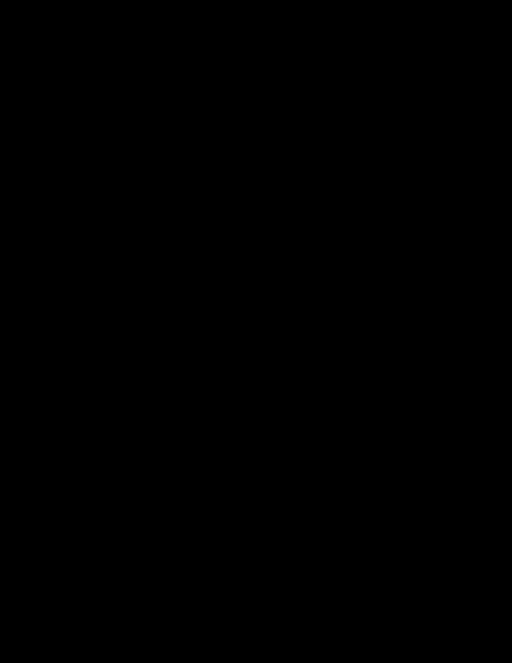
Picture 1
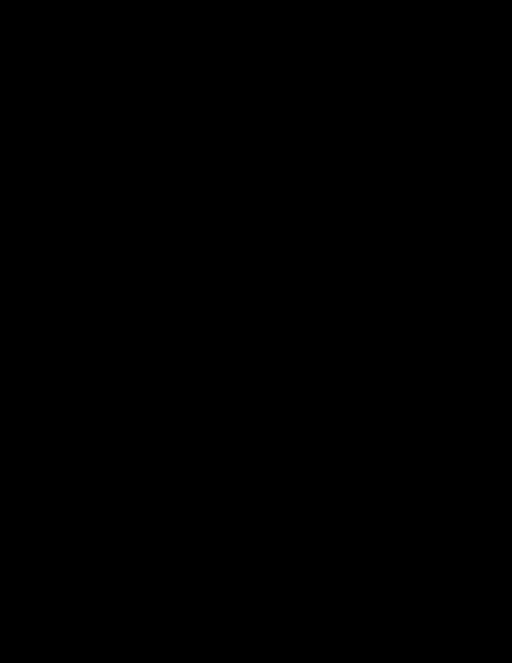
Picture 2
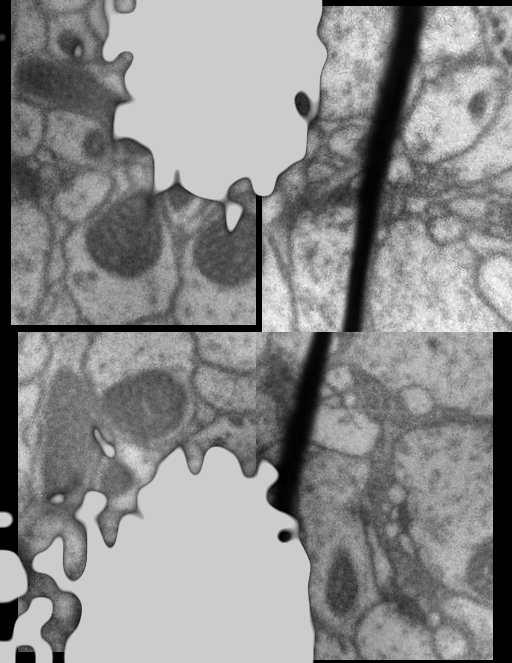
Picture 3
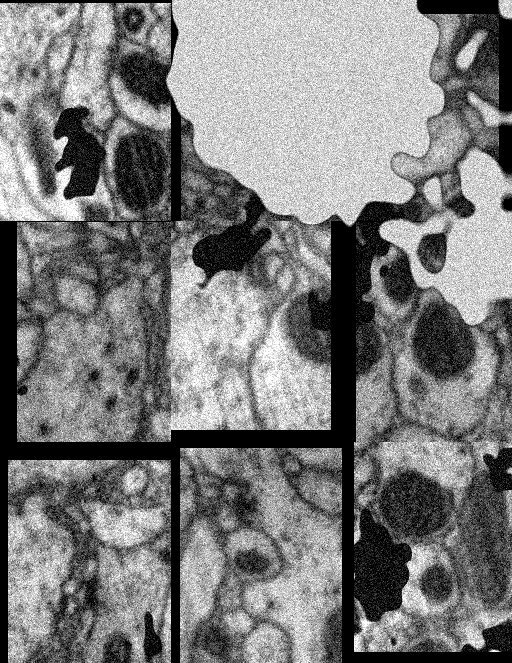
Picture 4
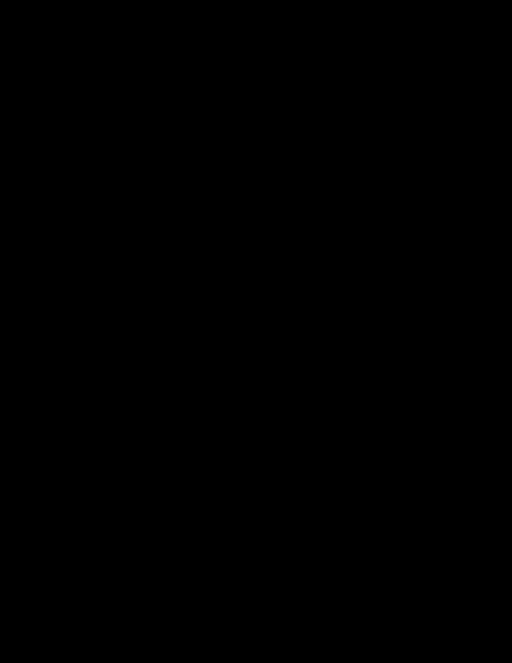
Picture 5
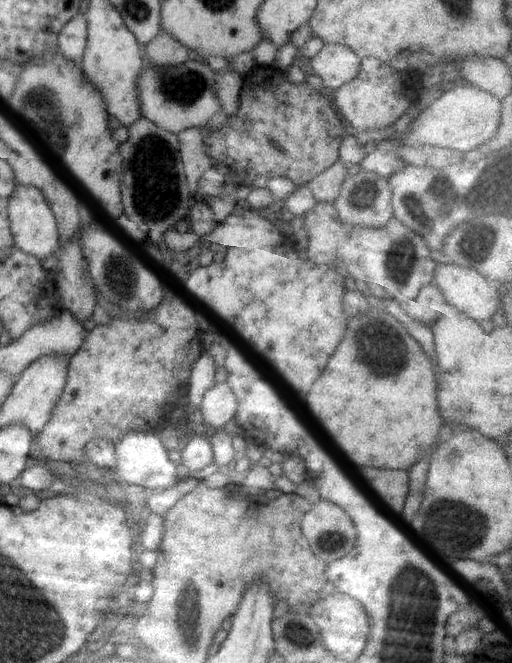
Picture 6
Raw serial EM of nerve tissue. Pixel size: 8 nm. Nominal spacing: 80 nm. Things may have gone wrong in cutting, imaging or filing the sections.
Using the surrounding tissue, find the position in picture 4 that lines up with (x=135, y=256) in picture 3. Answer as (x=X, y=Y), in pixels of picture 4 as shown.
(x=435, y=360)

